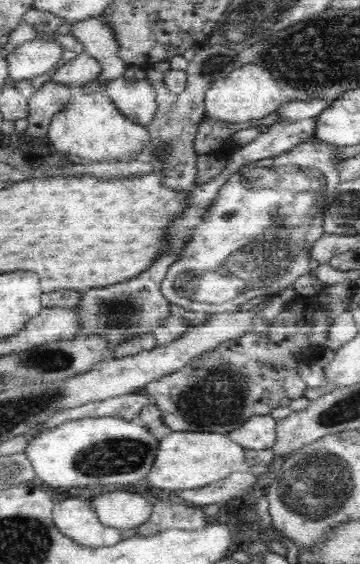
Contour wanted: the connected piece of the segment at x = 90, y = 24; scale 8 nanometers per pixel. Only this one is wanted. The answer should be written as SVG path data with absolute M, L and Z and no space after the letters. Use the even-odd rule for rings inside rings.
M98 16L74 23L71 33L82 43L84 50L103 66L102 74L98 78L98 82L102 84L102 91L109 80L125 74L126 63L118 58L118 41L114 40L114 31L110 29L110 25L106 25L102 17Z

